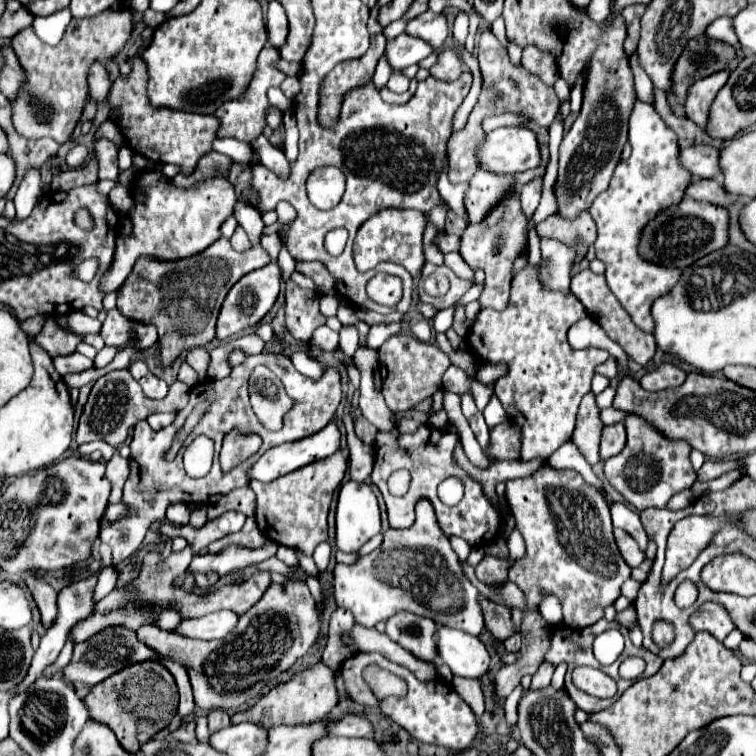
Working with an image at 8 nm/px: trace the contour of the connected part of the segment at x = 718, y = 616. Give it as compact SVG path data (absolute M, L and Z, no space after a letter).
M717 602L701 604L699 610L691 616L691 626L695 632L707 630L719 640L725 640L725 636L735 628L729 612Z

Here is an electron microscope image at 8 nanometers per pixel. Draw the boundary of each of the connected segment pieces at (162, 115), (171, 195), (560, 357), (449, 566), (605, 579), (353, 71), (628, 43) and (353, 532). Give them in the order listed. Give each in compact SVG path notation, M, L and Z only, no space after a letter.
M133 56L129 58L129 64L131 64L131 72L127 76L119 74L107 96L111 110L117 112L117 126L123 138L127 140L129 148L145 156L147 160L155 164L173 164L185 176L193 174L199 158L213 150L213 140L217 138L217 132L221 126L219 118L209 114L193 114L193 112L151 106L147 96L149 72L147 72L145 60L141 60L139 56Z
M143 170L133 184L133 192L143 188L147 192L145 204L135 204L129 212L133 222L131 238L119 236L117 240L117 254L115 262L100 282L100 290L109 294L117 290L133 270L133 264L139 256L151 256L161 262L173 262L191 258L205 248L209 248L215 240L221 238L221 224L233 214L237 196L229 180L205 180L199 182L191 190L181 190L171 184L169 178L161 174L161 170Z
M543 260L535 266L529 264L529 286L511 286L509 304L505 310L483 308L477 320L473 322L471 332L467 334L469 348L475 352L473 356L477 356L477 360L481 360L483 364L507 366L507 374L495 380L495 396L501 400L507 412L507 420L517 424L521 430L521 460L523 462L535 456L549 458L553 450L557 450L563 442L571 438L579 402L591 390L593 368L597 364L603 364L609 358L609 352L603 352L599 348L573 350L567 346L567 330L581 318L587 318L587 310L571 290L559 292L559 290L543 288L543 284L537 280L541 264Z
M423 498L417 502L415 512L417 520L411 528L389 528L381 548L363 556L353 566L335 566L337 606L351 610L355 622L365 628L373 628L377 622L385 622L397 612L407 610L417 616L431 618L439 626L479 636L485 628L485 620L477 602L477 588L463 574L461 562L443 534L431 502Z
M541 466L529 478L509 480L505 496L515 518L515 528L521 532L527 546L525 560L511 566L509 578L521 586L521 590L527 594L529 606L533 608L537 608L541 592L555 594L563 604L565 624L573 630L595 624L603 616L603 608L613 604L619 596L619 588L623 584L623 566L627 566L613 540L609 506L605 504L603 496L595 488L587 486L579 472L555 470L549 466Z
M383 33L371 35L370 47L364 56L359 59L343 60L327 74L321 88L321 110L319 110L319 122L323 126L333 126L333 122L337 120L343 94L373 76L375 60L384 53L386 43Z
M633 4L633 6L627 6L623 10L623 18L627 22L627 40L625 40L625 50L627 54L633 54L633 50L637 48L638 41L640 39L641 31L641 16L645 14L645 4Z
M345 482L337 504L337 548L357 552L369 538L381 532L381 510L369 484Z

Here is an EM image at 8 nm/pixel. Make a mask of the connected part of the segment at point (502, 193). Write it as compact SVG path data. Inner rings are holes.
M545 166L525 170L519 174L495 174L487 170L479 170L471 182L469 192L465 196L465 208L471 224L479 224L487 218L491 210L495 210L511 192L517 192L527 182L541 178L545 174Z

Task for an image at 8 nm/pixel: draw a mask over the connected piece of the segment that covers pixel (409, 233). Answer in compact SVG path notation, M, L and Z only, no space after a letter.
M379 210L373 214L357 232L353 244L353 260L357 270L373 270L381 262L395 262L417 276L425 264L423 258L423 232L427 226L427 216L417 210Z

